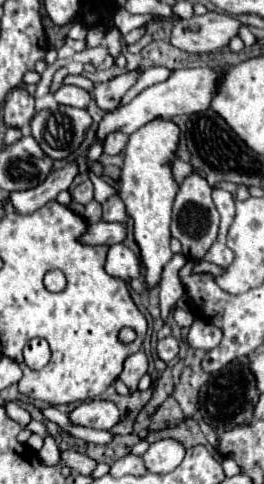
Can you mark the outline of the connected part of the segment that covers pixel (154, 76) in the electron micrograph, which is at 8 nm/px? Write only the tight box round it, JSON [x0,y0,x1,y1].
[118,66,170,106]

